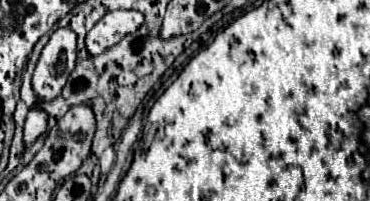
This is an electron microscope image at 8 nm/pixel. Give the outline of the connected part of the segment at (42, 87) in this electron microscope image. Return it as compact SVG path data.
M58 28L44 46L32 76L32 88L42 102L50 102L62 92L68 74L74 70L74 62L76 34L68 28Z

